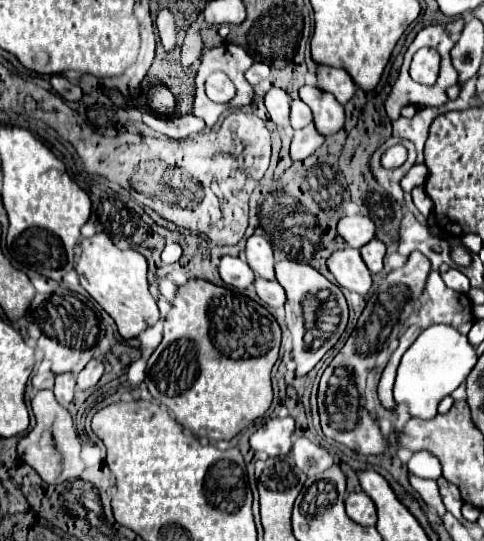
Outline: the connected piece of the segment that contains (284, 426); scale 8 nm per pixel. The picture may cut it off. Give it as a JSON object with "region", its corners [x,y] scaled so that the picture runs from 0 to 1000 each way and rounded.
{"region":[[[564,773],[527,802],[519,802],[514,821],[531,835],[548,835],[556,843],[589,843],[601,832],[605,791],[605,773]]]}

